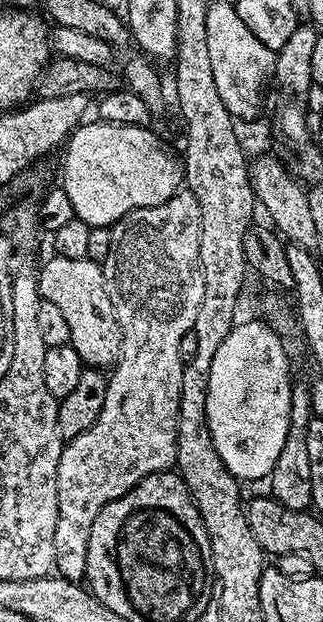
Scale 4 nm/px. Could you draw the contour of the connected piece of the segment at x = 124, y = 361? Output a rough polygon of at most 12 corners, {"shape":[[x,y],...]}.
{"shape":[[199,200],[108,227],[121,329],[99,420],[59,456],[56,573],[91,524],[177,465],[199,316]]}

